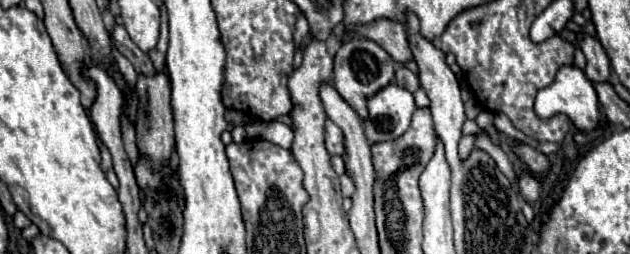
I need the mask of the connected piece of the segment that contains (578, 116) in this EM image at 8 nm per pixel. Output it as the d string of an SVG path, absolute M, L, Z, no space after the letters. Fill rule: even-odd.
M565 66L561 68L561 72L557 72L555 82L549 88L543 88L537 98L535 98L535 114L541 120L553 118L555 114L565 114L577 130L581 132L593 132L599 126L599 100L597 100L597 92L593 88L593 82L577 68L577 66Z

